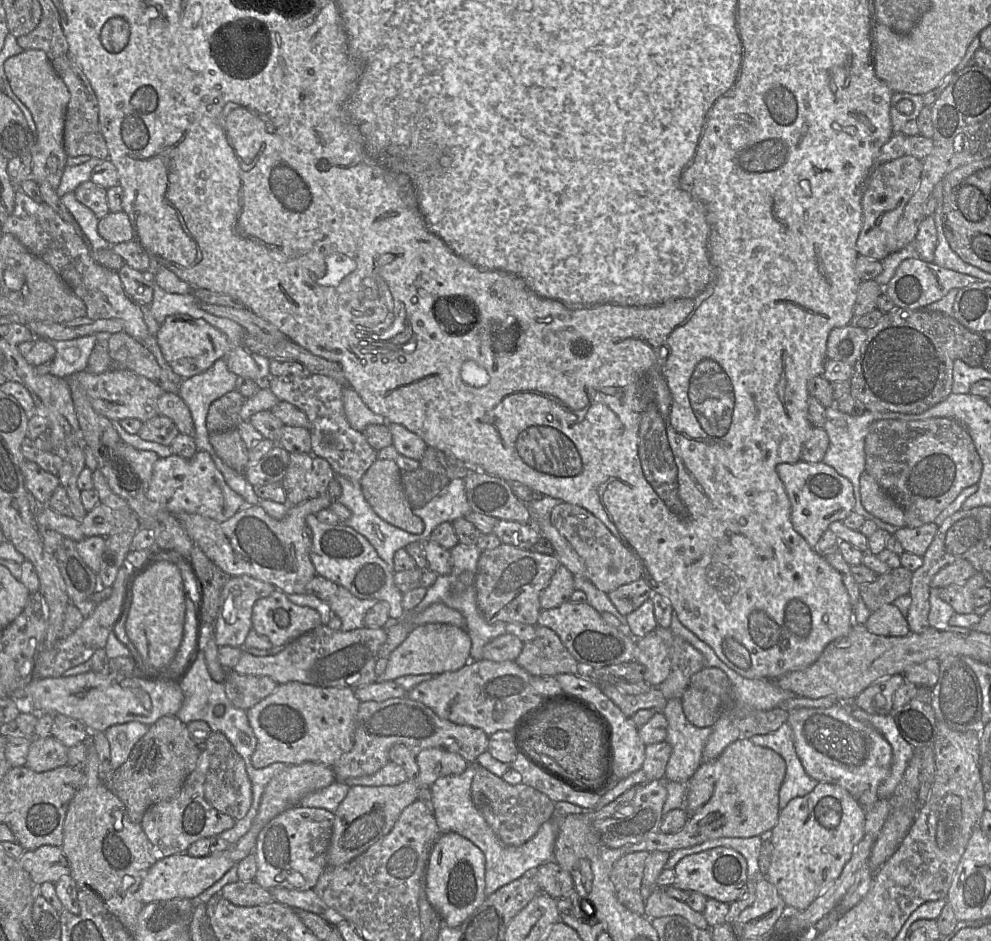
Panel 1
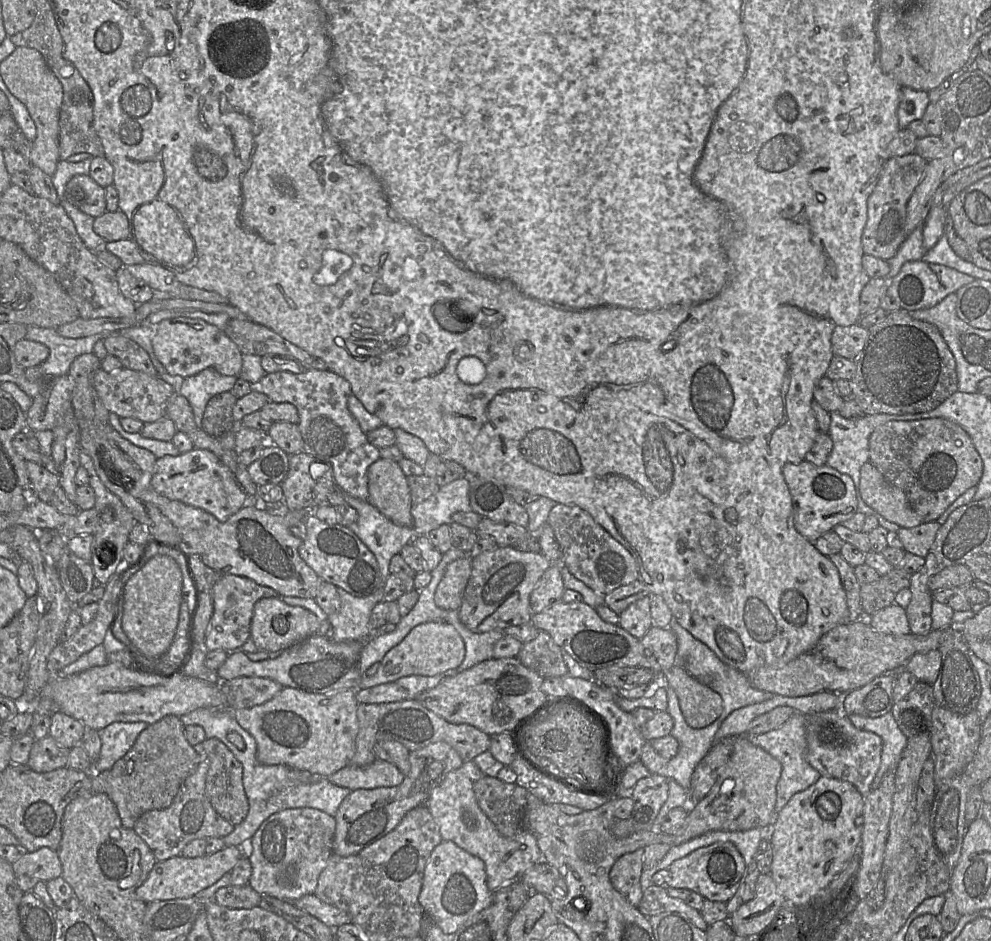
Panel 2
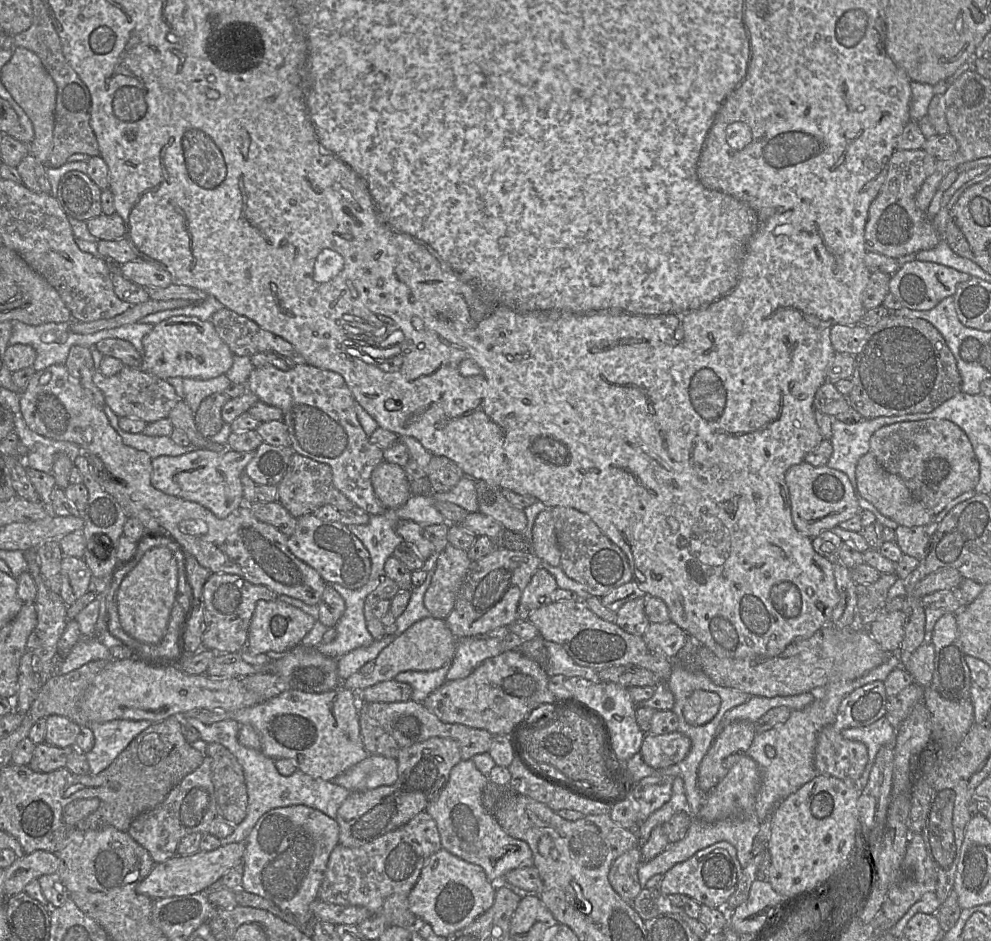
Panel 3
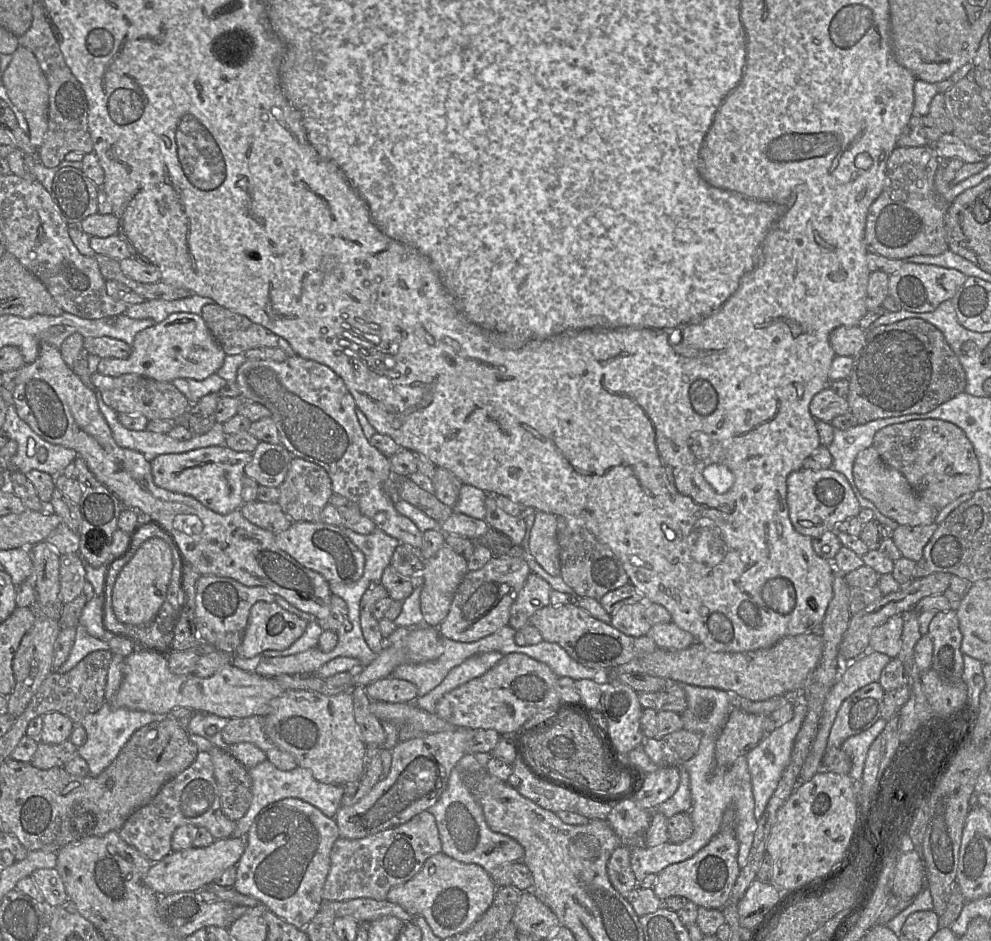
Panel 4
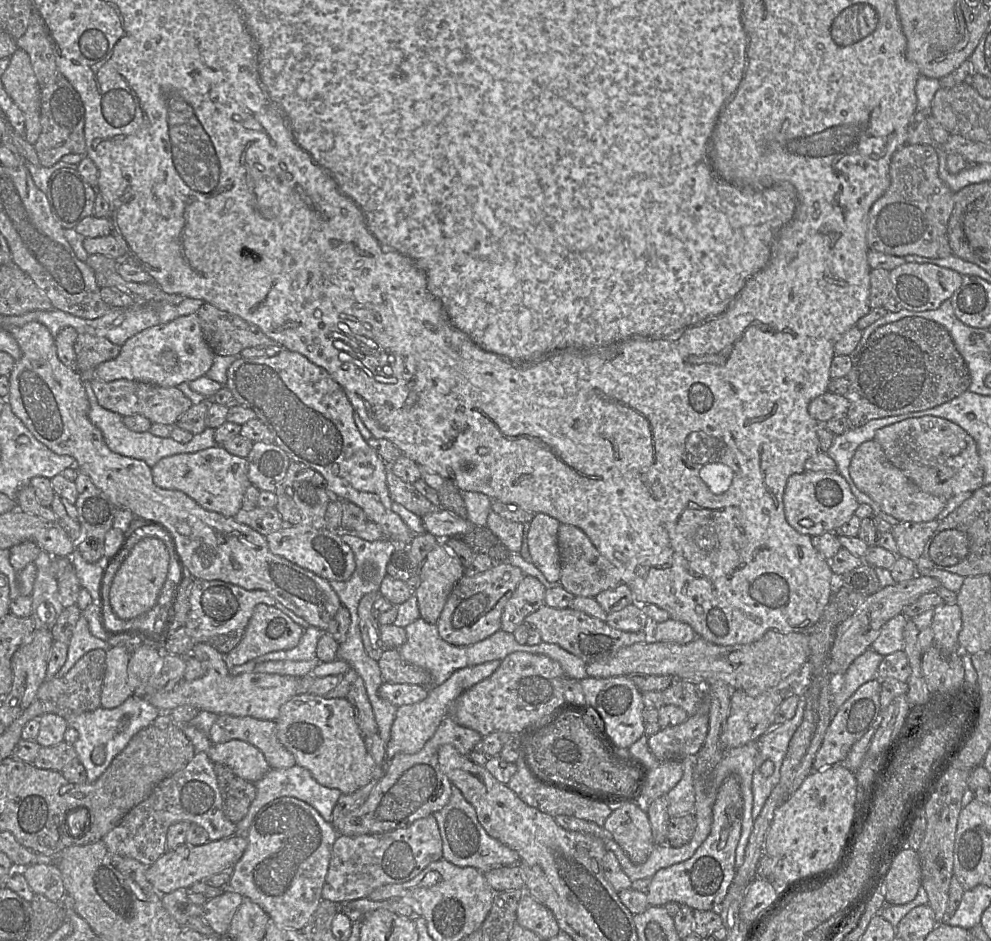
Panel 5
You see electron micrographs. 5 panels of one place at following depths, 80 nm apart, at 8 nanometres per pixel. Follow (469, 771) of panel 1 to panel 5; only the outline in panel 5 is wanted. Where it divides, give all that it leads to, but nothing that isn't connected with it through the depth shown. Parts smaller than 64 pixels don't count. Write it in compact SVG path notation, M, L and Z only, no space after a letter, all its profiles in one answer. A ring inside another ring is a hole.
M452 785L448 803L432 815L437 821L442 840L442 858L446 861L459 867L474 867L482 872L501 866L518 865L518 853L489 836L478 821L475 808L457 787Z

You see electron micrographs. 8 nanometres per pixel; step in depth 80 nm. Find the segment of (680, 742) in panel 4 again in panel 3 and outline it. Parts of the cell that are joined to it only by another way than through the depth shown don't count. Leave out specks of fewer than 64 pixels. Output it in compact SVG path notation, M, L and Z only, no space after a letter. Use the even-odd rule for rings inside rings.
M678 731L662 735L646 733L640 754L647 765L663 769L683 760L690 747L690 739Z

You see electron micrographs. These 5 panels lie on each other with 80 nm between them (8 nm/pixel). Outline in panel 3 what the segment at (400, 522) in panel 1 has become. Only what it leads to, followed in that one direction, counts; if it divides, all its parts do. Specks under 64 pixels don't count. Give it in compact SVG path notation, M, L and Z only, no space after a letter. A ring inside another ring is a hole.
M381 462L371 475L374 493L386 509L404 505L411 496L409 481L403 467Z

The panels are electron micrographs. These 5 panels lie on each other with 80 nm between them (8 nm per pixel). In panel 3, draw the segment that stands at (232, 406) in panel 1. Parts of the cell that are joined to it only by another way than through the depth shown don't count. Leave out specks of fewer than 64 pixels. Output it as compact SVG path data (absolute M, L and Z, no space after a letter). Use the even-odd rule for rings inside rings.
M214 393L202 400L194 414L197 430L203 437L212 437L223 427L222 407L230 399L224 393Z

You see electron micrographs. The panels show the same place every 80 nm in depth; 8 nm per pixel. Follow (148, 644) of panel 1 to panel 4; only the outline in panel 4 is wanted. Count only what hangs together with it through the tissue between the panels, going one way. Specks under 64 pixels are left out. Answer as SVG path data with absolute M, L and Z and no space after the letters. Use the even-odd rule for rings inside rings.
M149 539L135 552L120 572L112 592L112 606L116 618L133 626L150 623L166 601L173 568L170 547L162 539Z

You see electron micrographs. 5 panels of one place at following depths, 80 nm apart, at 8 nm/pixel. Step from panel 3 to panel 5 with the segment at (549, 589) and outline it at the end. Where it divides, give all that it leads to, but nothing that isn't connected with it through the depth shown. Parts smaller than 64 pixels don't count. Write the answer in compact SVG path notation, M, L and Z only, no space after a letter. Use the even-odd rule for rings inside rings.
M525 575L505 605L501 630L514 633L526 616L545 605L545 592L545 586L538 579Z

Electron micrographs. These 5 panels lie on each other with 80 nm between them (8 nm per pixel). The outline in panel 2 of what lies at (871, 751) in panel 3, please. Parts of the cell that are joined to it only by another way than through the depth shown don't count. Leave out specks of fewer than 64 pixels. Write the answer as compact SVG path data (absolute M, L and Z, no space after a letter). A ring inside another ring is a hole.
M891 712L877 718L856 714L847 717L857 729L872 732L883 741L881 765L872 783L872 790L877 789L887 773L895 772L908 738L899 729Z

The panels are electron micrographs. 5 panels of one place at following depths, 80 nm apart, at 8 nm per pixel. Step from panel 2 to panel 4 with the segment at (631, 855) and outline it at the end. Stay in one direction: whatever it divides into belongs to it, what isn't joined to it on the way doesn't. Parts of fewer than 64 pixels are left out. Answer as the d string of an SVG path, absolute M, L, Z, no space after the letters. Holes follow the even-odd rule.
M626 845L617 847L607 863L607 874L612 886L625 897L638 886L631 868L631 850Z

